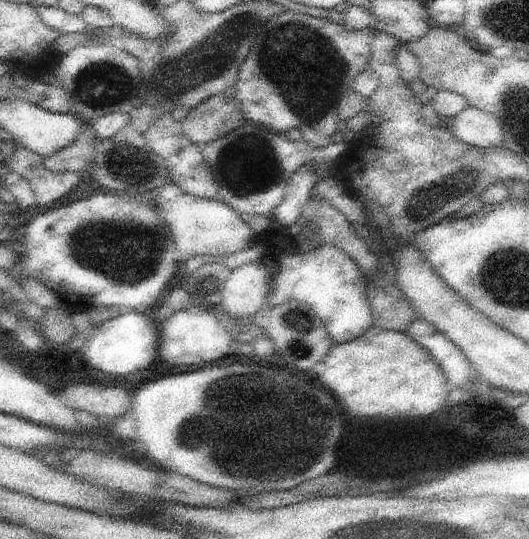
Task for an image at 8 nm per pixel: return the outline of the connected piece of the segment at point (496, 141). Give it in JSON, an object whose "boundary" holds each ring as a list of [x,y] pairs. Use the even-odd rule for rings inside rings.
{"boundary":[[[469,106],[455,118],[451,132],[463,144],[483,150],[501,148],[505,142],[503,122],[495,114]]]}

